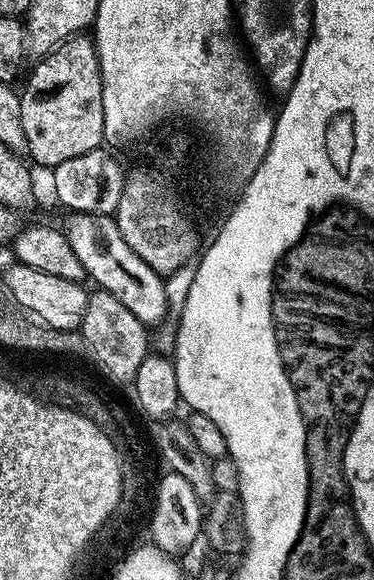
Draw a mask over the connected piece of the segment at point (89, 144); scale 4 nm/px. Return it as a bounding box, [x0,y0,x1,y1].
[20,34,103,170]

